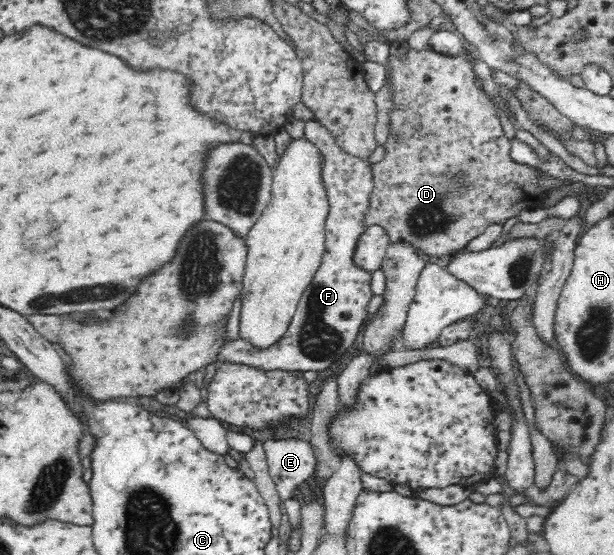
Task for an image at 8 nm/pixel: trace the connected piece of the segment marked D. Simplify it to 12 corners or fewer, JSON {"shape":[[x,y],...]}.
{"shape":[[477,53],[389,57],[367,225],[452,256],[547,195]]}

